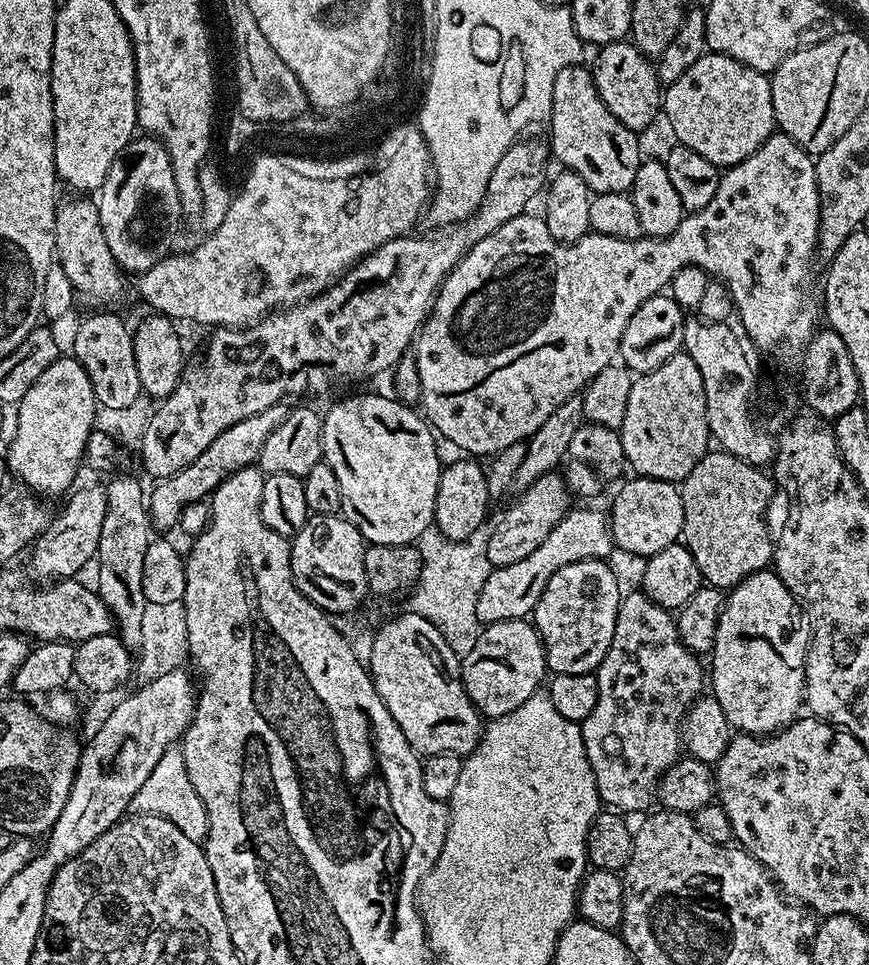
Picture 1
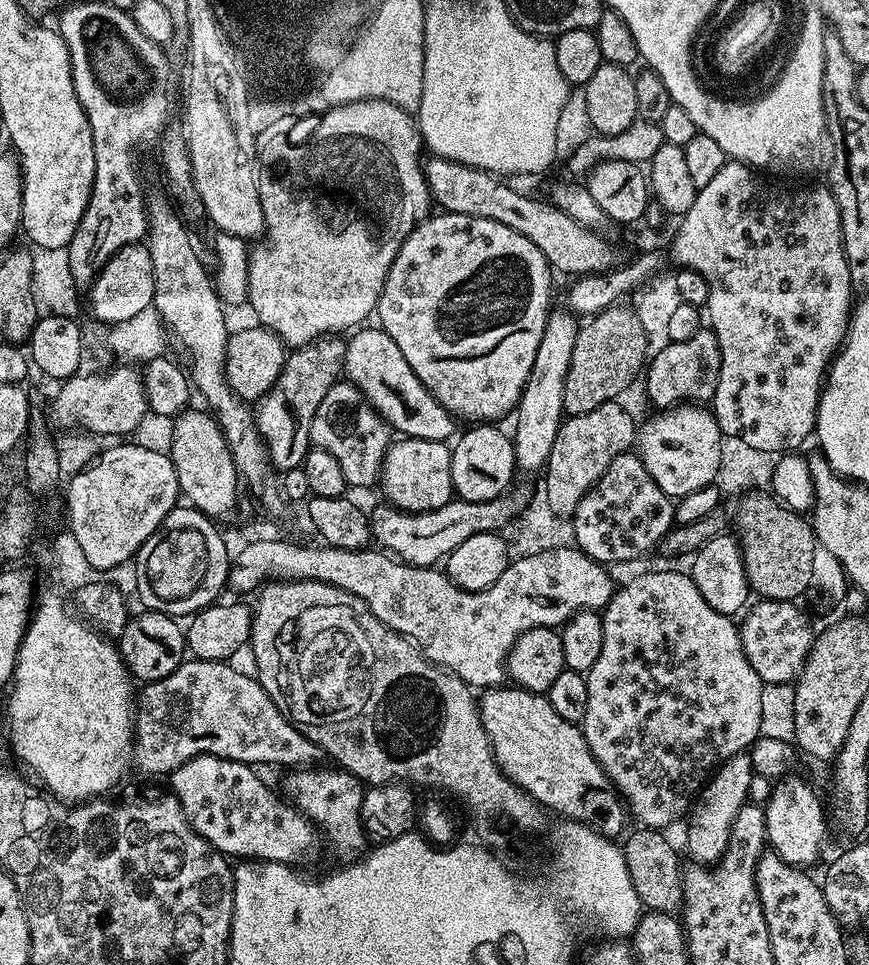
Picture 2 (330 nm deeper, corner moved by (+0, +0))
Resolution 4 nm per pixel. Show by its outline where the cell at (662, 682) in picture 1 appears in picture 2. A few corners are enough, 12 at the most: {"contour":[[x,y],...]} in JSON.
{"contour":[[687,571],[602,609],[582,731],[664,830],[766,688]]}

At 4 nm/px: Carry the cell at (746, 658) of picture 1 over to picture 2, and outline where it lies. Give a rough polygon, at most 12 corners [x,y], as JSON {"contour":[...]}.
{"contour":[[789,774],[763,805],[771,851],[809,866],[828,832],[816,792]]}

